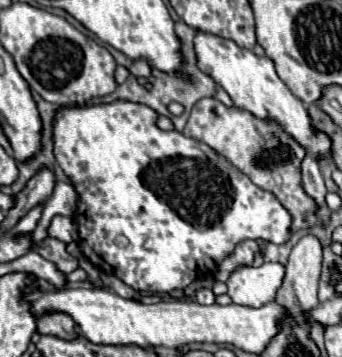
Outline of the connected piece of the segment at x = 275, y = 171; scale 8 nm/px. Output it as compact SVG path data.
M207 97L197 101L191 109L183 135L209 145L231 161L241 173L245 173L257 187L273 193L277 201L291 213L291 233L309 227L309 221L313 219L309 215L315 215L317 205L313 205L313 199L301 187L299 165L305 157L305 149L301 149L301 145L297 145L291 137L285 137L285 133L281 133L273 121L257 121L257 117L245 113L243 109L225 107L219 99Z

